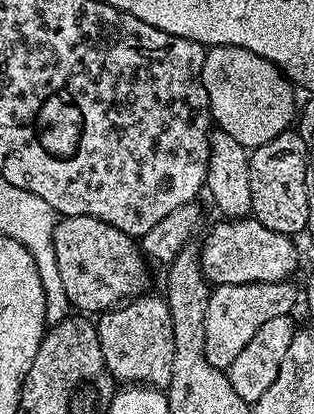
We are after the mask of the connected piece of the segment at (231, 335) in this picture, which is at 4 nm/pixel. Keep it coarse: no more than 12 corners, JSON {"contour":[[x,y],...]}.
{"contour":[[283,280],[215,286],[205,312],[209,364],[227,371],[273,316],[294,311]]}

